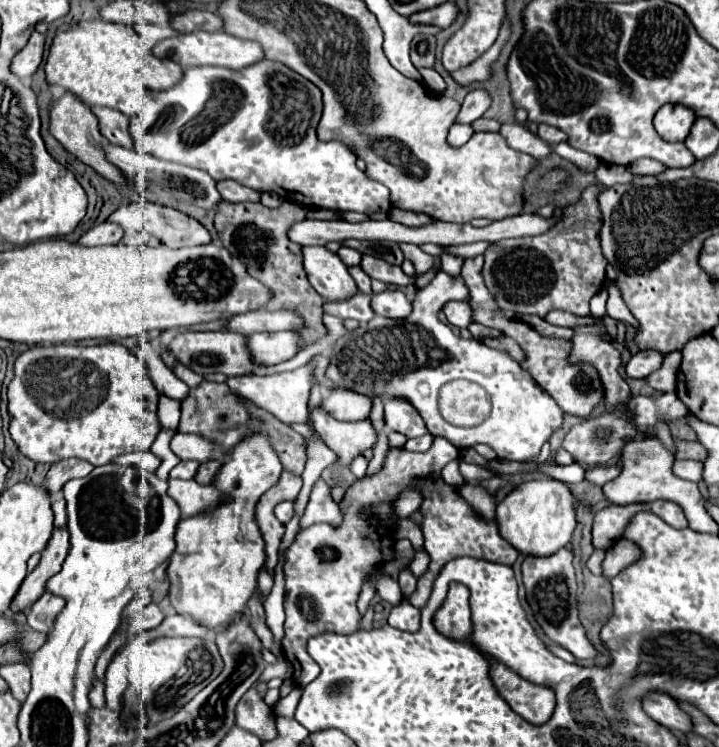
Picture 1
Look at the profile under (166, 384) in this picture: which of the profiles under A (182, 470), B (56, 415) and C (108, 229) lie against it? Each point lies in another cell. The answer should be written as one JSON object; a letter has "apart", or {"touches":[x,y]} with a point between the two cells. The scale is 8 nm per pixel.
{"A":"apart","B":{"touches":[150,376]},"C":"apart"}

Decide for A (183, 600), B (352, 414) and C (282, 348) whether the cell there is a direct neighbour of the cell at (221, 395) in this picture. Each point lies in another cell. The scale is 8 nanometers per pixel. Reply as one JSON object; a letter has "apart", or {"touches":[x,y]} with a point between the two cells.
{"A":{"touches":[269,443]},"B":"apart","C":"apart"}

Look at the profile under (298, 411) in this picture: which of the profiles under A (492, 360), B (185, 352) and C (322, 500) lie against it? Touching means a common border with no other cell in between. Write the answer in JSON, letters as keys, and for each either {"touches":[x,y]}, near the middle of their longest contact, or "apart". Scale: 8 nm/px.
{"A":{"touches":[325,372]},"B":{"touches":[240,375]},"C":"apart"}

